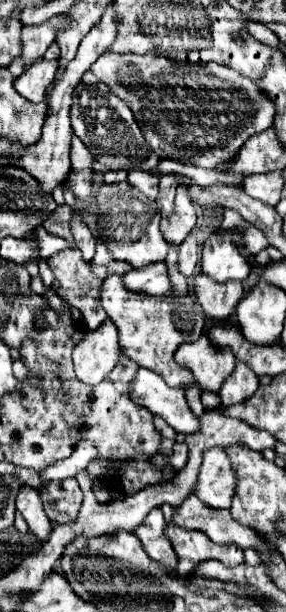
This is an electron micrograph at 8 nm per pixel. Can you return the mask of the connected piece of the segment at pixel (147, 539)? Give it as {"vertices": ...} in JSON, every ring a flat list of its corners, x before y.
{"vertices":[[155,507,145,517,145,523,141,523,133,533,137,535,137,539,141,541,143,549,147,551,147,555,151,559,155,559,157,563,161,563,169,569,175,569,177,557,175,557,171,543,163,535,163,525,167,525,165,519,163,519,163,513,161,513,159,507]]}

